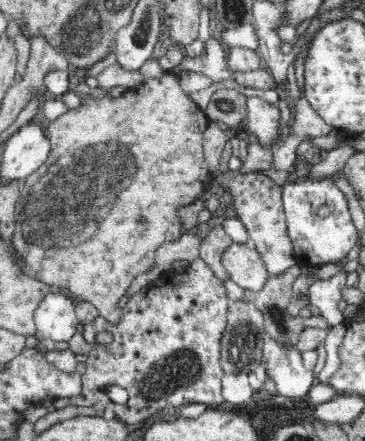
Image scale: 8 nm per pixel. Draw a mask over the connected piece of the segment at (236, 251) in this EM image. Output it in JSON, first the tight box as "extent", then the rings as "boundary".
{"extent":[222,243,268,292],"boundary":[[[251,243],[230,244],[222,254],[222,265],[230,279],[243,289],[260,292],[268,280],[266,265]]]}

